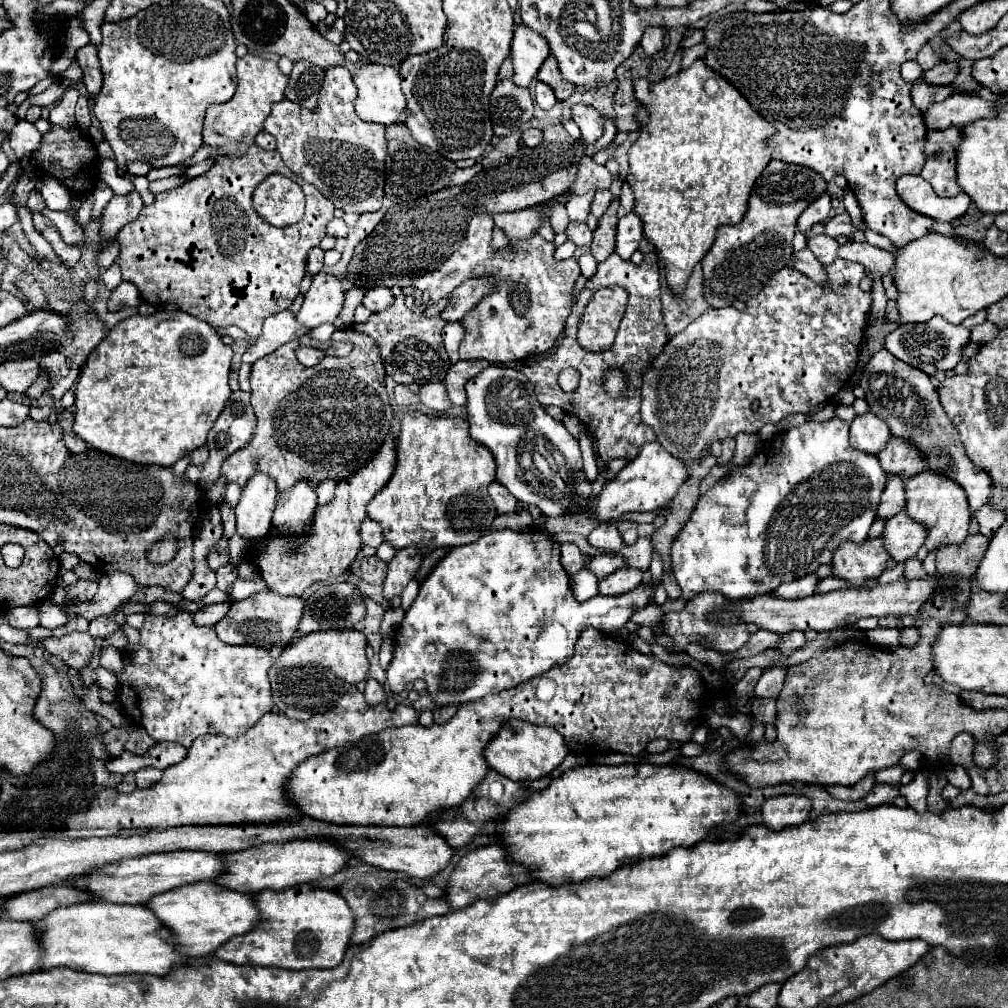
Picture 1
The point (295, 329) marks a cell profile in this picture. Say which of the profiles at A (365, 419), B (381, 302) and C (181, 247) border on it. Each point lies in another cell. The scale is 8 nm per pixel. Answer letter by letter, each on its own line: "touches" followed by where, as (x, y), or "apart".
A: touches (278, 347)
B: apart
C: touches (266, 318)

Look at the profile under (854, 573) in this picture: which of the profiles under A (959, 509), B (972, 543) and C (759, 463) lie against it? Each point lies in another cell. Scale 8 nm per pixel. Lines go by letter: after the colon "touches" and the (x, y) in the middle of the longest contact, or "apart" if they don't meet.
A: apart
B: apart
C: touches (845, 542)

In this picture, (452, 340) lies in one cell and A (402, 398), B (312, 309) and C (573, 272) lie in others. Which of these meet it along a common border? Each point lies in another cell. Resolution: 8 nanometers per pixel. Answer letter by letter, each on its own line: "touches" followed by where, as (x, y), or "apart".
A: apart
B: apart
C: touches (462, 339)

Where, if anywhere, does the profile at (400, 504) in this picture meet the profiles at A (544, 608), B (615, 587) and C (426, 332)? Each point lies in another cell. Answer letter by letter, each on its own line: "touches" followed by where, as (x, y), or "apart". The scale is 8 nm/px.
A: touches (467, 544)
B: apart
C: apart

